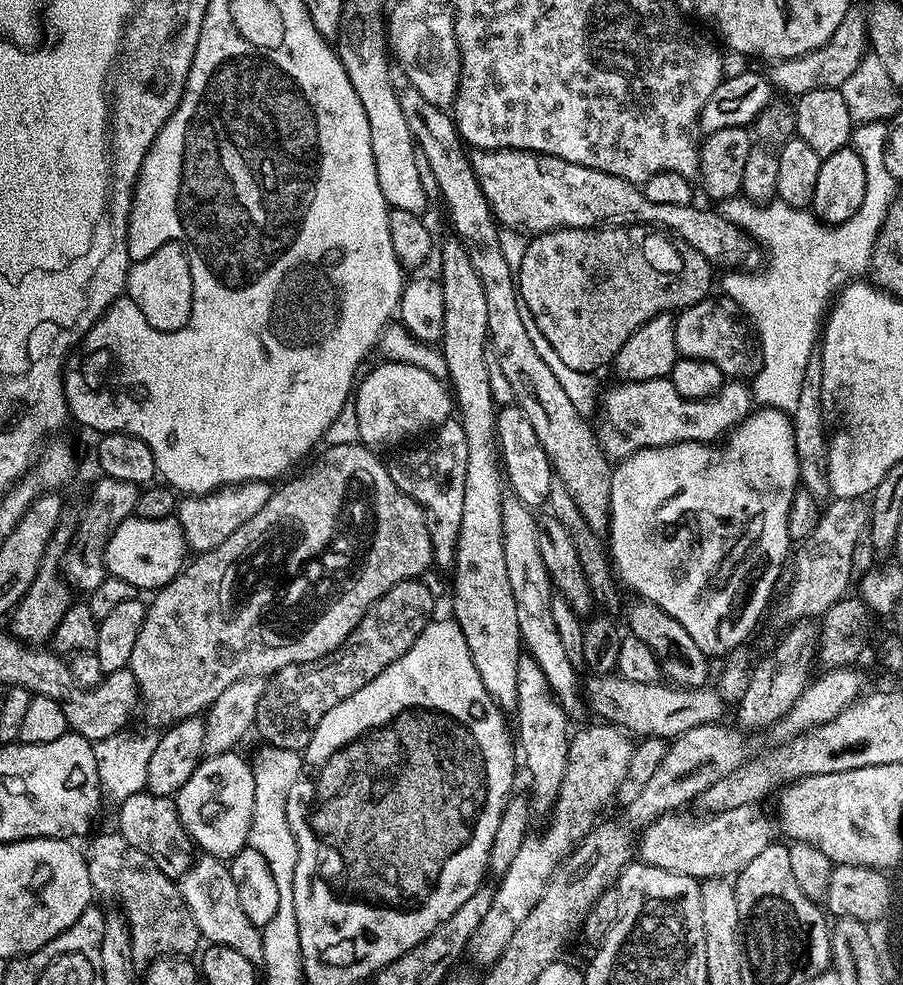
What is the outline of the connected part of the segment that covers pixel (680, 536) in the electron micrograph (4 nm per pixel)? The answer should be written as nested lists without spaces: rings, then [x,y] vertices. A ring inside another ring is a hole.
[[[760,406],[760,407],[757,407],[757,408],[756,408],[756,409],[755,409],[755,410],[753,410],[753,411],[751,411],[751,412],[749,412],[749,414],[748,414],[748,417],[747,417],[747,418],[746,418],[746,419],[744,419],[744,421],[743,421],[743,422],[742,422],[742,423],[740,423],[740,424],[737,424],[737,425],[736,425],[736,427],[735,427],[735,428],[733,428],[733,429],[732,429],[732,431],[731,431],[731,432],[729,432],[729,433],[727,433],[727,436],[726,436],[726,439],[725,439],[725,440],[724,440],[724,441],[723,441],[723,442],[713,442],[713,443],[711,443],[711,444],[703,444],[703,443],[702,443],[702,442],[678,442],[678,443],[677,443],[677,444],[671,444],[671,445],[670,445],[670,446],[662,446],[662,447],[661,447],[661,448],[643,448],[643,449],[642,449],[642,450],[638,450],[638,451],[637,451],[637,452],[633,452],[633,453],[632,453],[632,455],[630,455],[630,456],[626,456],[626,457],[623,457],[623,459],[621,459],[621,460],[620,460],[620,461],[619,461],[619,463],[617,463],[617,464],[616,464],[616,465],[615,465],[615,467],[613,467],[613,469],[612,469],[612,481],[611,481],[611,482],[610,482],[610,510],[611,510],[611,511],[612,511],[612,519],[611,519],[611,520],[609,520],[609,521],[608,521],[608,531],[607,531],[607,533],[606,533],[606,544],[607,544],[607,547],[608,547],[608,548],[609,548],[609,549],[610,549],[610,559],[611,559],[611,561],[612,561],[612,563],[613,563],[613,565],[614,565],[614,572],[615,572],[615,575],[616,575],[616,576],[617,576],[617,577],[619,577],[619,579],[620,579],[620,580],[621,580],[621,581],[622,581],[622,584],[623,584],[623,580],[622,580],[622,579],[624,579],[624,584],[625,584],[625,586],[626,586],[626,587],[628,587],[628,588],[633,588],[633,590],[634,590],[634,591],[636,591],[636,593],[635,593],[635,595],[636,595],[636,596],[637,596],[637,597],[639,597],[639,599],[642,599],[642,600],[648,600],[648,601],[649,601],[649,602],[651,602],[651,604],[653,604],[653,605],[654,605],[654,606],[658,606],[658,607],[659,607],[659,608],[661,608],[661,609],[662,609],[662,610],[666,610],[666,614],[670,614],[670,618],[674,618],[674,619],[675,619],[675,620],[676,620],[676,621],[678,621],[678,622],[679,622],[679,624],[680,624],[680,625],[681,625],[681,626],[682,626],[682,630],[686,630],[686,634],[690,634],[690,638],[694,638],[694,643],[696,643],[696,645],[697,645],[697,646],[698,646],[698,650],[702,650],[702,651],[703,651],[703,652],[704,652],[704,654],[705,654],[705,656],[707,656],[707,657],[709,657],[709,658],[715,658],[715,656],[724,656],[724,655],[725,655],[725,656],[724,656],[724,657],[727,657],[727,656],[728,656],[728,655],[729,655],[729,654],[732,654],[732,653],[728,653],[728,654],[727,654],[727,652],[732,652],[732,651],[734,651],[734,650],[735,650],[735,648],[736,648],[736,647],[738,647],[738,646],[739,646],[739,644],[740,644],[740,643],[742,643],[742,642],[743,642],[743,640],[744,640],[744,639],[746,639],[746,638],[747,638],[747,636],[748,636],[748,635],[750,635],[750,634],[751,634],[751,632],[752,632],[752,631],[754,631],[754,630],[755,630],[755,628],[756,628],[756,623],[758,623],[758,622],[759,622],[759,620],[760,620],[760,618],[761,618],[761,617],[762,617],[762,616],[763,616],[763,614],[764,614],[764,610],[765,610],[765,609],[766,609],[766,608],[767,608],[767,606],[768,606],[768,599],[770,599],[770,598],[771,598],[771,596],[772,596],[772,587],[774,587],[774,586],[775,586],[775,584],[776,584],[776,579],[778,579],[778,578],[779,578],[779,576],[780,576],[780,567],[782,567],[782,566],[783,566],[783,564],[784,564],[784,559],[786,559],[786,558],[787,558],[787,556],[788,556],[788,559],[789,559],[789,556],[790,556],[790,548],[789,548],[789,552],[788,552],[788,547],[790,547],[790,541],[789,541],[789,539],[788,539],[788,515],[789,515],[789,514],[790,514],[790,506],[791,506],[791,505],[792,505],[792,503],[793,503],[793,502],[794,502],[794,494],[795,494],[795,493],[796,493],[796,491],[798,491],[798,489],[799,489],[799,488],[800,488],[800,487],[801,487],[801,483],[800,483],[800,467],[799,467],[799,466],[798,466],[798,458],[797,458],[797,457],[796,457],[796,432],[795,432],[795,431],[794,431],[794,430],[793,430],[793,429],[792,429],[792,418],[791,418],[791,415],[789,415],[789,413],[786,413],[786,412],[779,412],[779,411],[778,411],[778,409],[777,409],[777,408],[765,408],[765,407],[763,407],[763,406]]]

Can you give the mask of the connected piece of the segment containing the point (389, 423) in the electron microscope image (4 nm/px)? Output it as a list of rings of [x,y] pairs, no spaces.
[[[380,362],[373,372],[366,372],[354,388],[356,432],[365,448],[381,450],[387,444],[400,444],[419,432],[431,433],[453,415],[451,391],[434,374],[426,374],[418,366]]]

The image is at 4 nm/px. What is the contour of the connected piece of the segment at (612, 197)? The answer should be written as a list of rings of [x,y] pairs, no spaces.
[[[503,148],[502,150],[494,150],[493,152],[485,152],[476,150],[471,153],[470,161],[472,170],[476,175],[476,181],[480,184],[482,194],[486,198],[486,202],[492,208],[492,215],[496,217],[501,225],[507,226],[509,229],[519,229],[524,234],[539,234],[542,232],[552,232],[556,228],[587,228],[589,230],[599,230],[602,228],[626,228],[629,226],[651,226],[656,230],[663,230],[665,233],[671,234],[680,244],[689,244],[694,250],[698,250],[698,254],[702,254],[709,262],[715,265],[728,264],[724,266],[732,266],[735,260],[740,260],[748,252],[748,244],[750,245],[749,237],[744,229],[739,228],[732,221],[727,220],[725,216],[721,216],[719,211],[708,208],[696,208],[695,203],[687,204],[686,206],[673,206],[666,203],[650,202],[650,198],[646,198],[643,187],[638,184],[631,184],[630,181],[622,179],[614,174],[606,174],[597,168],[587,168],[586,166],[578,166],[574,162],[566,162],[557,156],[550,154],[542,154],[541,152],[523,152],[522,150],[514,150],[513,148]]]

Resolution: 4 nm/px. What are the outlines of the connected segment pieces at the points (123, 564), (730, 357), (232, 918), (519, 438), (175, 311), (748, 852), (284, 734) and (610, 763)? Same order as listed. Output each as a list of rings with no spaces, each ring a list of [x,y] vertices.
[[[135,514],[123,520],[112,531],[104,547],[104,566],[109,576],[130,582],[137,590],[159,590],[168,585],[186,563],[184,531],[175,515],[161,520],[138,518]]]
[[[705,298],[681,309],[676,316],[675,346],[680,356],[714,361],[726,378],[750,378],[760,369],[759,351],[748,342],[745,330],[731,300]]]
[[[207,854],[201,855],[192,867],[179,877],[178,887],[184,905],[190,910],[201,937],[208,944],[225,944],[253,962],[263,961],[261,929],[255,928],[250,918],[246,918],[243,913],[242,906],[238,903],[238,886],[234,886],[232,869],[225,861]]]
[[[515,406],[501,407],[496,413],[496,438],[502,472],[511,493],[527,508],[543,509],[554,483],[554,473],[546,450],[542,450],[542,442],[538,442],[538,434],[534,434],[534,426],[530,426],[530,418],[526,418],[526,414]]]
[[[168,241],[157,245],[150,256],[136,261],[129,267],[128,278],[125,284],[126,294],[131,298],[138,310],[141,310],[146,322],[150,323],[159,332],[176,332],[185,327],[193,310],[193,278],[190,276],[188,256],[183,245],[176,241]]]
[[[756,804],[738,806],[734,810],[705,815],[704,820],[691,820],[685,814],[659,816],[652,824],[645,824],[638,836],[638,856],[641,861],[655,868],[670,870],[674,874],[692,876],[701,882],[717,878],[732,878],[739,874],[751,860],[762,854],[766,846],[774,843],[774,820]]]
[[[416,578],[403,580],[386,590],[386,594],[368,605],[366,614],[360,617],[352,633],[330,654],[314,662],[282,666],[282,670],[267,677],[254,725],[255,731],[260,731],[264,744],[303,753],[318,722],[322,722],[322,718],[326,718],[338,702],[362,690],[366,682],[378,678],[390,662],[402,658],[402,654],[414,646],[418,634],[422,634],[434,616],[432,592],[420,583],[424,582]]]
[[[596,722],[593,728],[571,733],[562,786],[547,817],[548,825],[537,836],[535,833],[525,838],[522,850],[518,850],[510,870],[499,877],[497,884],[500,885],[492,892],[490,910],[486,910],[486,918],[478,922],[478,930],[474,930],[468,943],[467,955],[472,956],[474,963],[490,966],[498,958],[502,958],[506,942],[510,942],[510,937],[525,920],[526,914],[530,914],[530,910],[538,906],[538,898],[542,898],[558,865],[579,844],[580,839],[596,827],[601,815],[599,812],[608,803],[613,803],[616,792],[622,786],[622,778],[626,778],[626,766],[630,766],[634,744],[628,740],[631,740],[629,733],[607,722]]]

